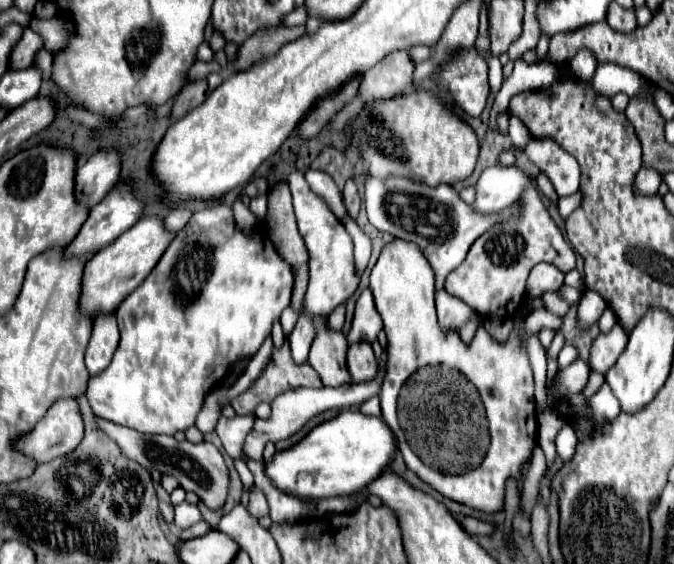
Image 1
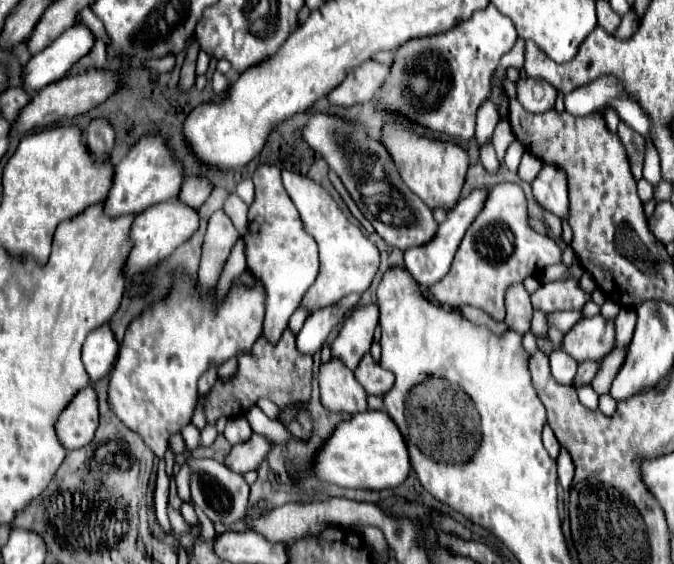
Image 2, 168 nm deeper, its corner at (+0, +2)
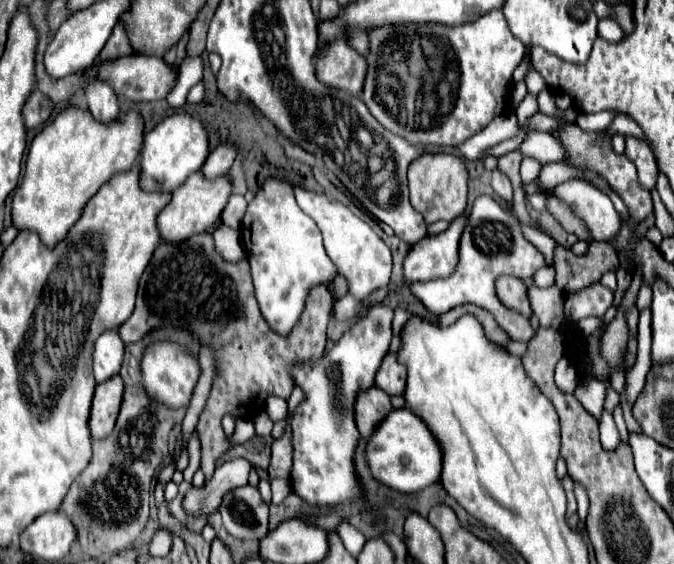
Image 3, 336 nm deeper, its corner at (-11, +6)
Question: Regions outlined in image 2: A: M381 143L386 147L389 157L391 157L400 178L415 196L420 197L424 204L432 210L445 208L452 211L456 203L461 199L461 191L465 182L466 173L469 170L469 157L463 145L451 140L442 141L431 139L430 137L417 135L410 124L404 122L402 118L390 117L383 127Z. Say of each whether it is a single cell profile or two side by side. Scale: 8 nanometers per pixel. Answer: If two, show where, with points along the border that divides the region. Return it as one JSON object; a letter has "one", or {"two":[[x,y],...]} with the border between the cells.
{"A":"one"}

